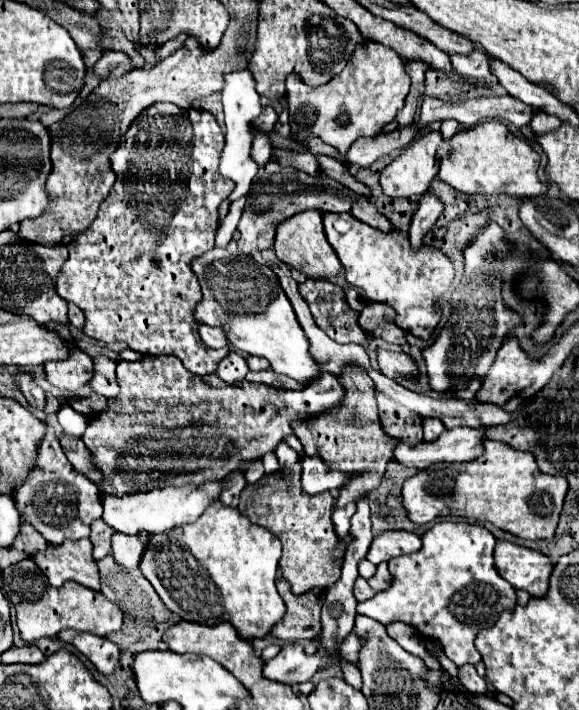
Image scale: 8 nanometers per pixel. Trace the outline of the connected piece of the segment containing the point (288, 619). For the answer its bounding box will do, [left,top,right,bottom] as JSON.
[271,577,323,641]

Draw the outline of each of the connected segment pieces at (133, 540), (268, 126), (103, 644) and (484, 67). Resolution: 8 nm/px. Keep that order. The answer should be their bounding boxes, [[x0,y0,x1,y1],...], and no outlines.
[[111,533,147,569],[255,106,277,133],[57,629,119,675],[449,49,493,85]]

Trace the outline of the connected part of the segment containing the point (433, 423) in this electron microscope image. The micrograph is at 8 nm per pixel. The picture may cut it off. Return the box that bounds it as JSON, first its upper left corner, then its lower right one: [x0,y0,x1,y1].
[423,417,445,441]

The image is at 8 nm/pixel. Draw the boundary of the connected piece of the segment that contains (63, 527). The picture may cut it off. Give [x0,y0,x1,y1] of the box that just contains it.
[11,425,103,545]

